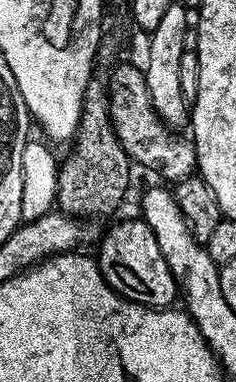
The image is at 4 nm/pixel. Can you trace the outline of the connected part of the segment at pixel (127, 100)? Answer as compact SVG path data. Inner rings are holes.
M122 62L114 66L107 78L109 93L109 112L115 133L134 164L146 167L158 175L158 180L172 185L191 177L197 171L197 150L193 147L192 138L185 139L174 128L169 127L155 113L151 105L151 95L147 93L147 81L140 66Z

